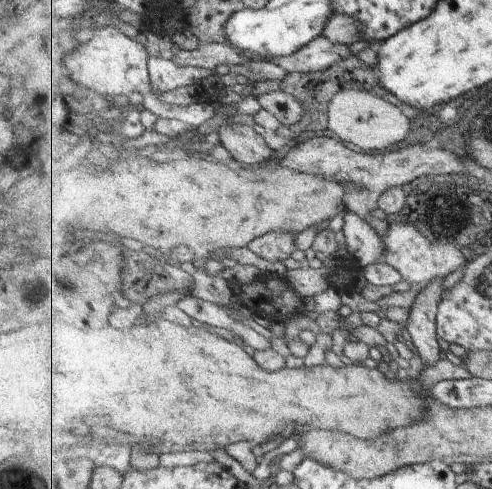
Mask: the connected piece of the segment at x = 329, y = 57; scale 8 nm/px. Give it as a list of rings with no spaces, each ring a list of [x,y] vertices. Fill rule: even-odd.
[[[322,35],[308,46],[303,47],[297,54],[277,56],[271,61],[281,66],[287,72],[326,71],[333,65],[339,64],[352,56],[352,47],[348,44],[334,43],[329,37]]]

